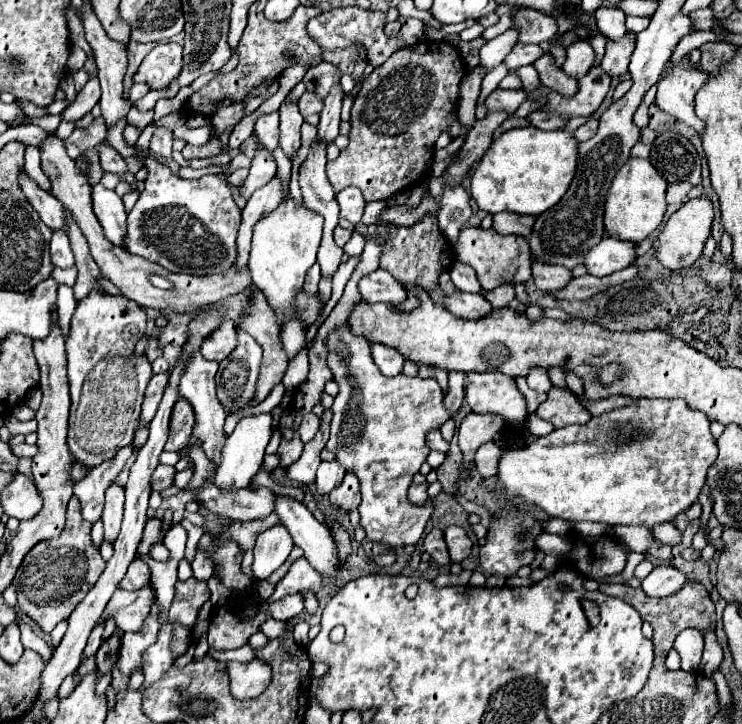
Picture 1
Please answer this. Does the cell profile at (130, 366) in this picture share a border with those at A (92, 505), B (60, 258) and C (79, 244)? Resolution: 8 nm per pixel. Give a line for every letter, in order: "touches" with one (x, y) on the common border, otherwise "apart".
A: touches (109, 458)
B: apart
C: touches (91, 292)

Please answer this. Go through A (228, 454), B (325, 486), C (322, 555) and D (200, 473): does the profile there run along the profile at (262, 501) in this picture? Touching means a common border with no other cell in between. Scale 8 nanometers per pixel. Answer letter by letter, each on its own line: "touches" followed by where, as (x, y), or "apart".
A: touches (228, 490)
B: apart
C: touches (275, 503)
D: touches (202, 485)

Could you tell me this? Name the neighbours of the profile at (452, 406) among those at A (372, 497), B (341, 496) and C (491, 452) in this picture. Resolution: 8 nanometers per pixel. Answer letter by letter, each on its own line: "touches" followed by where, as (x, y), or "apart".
A: touches (445, 406)
B: apart
C: apart

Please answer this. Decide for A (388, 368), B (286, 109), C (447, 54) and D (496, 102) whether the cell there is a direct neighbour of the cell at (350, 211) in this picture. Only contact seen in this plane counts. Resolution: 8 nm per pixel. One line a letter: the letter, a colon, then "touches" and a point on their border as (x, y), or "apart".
A: apart
B: apart
C: touches (354, 186)
D: apart

